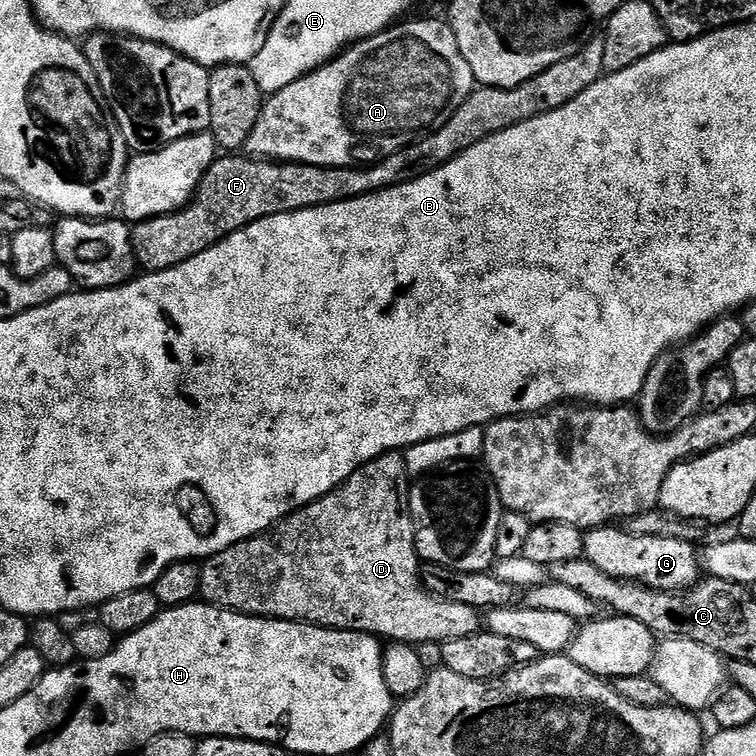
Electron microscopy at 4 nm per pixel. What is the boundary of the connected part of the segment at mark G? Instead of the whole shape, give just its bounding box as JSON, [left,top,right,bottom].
[584,526,702,592]

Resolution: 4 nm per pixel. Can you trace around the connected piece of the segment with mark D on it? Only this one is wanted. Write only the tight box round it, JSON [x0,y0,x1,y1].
[200,452,482,645]

